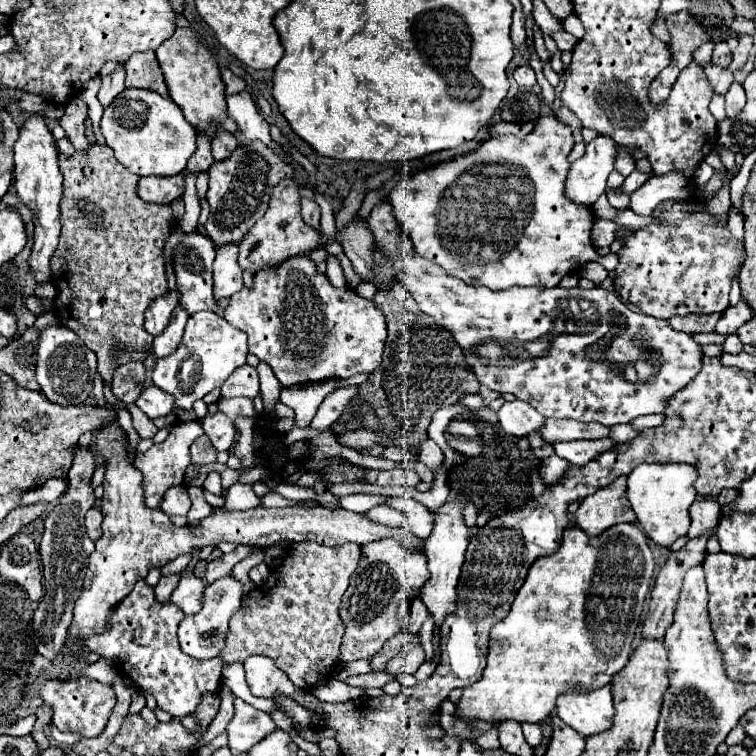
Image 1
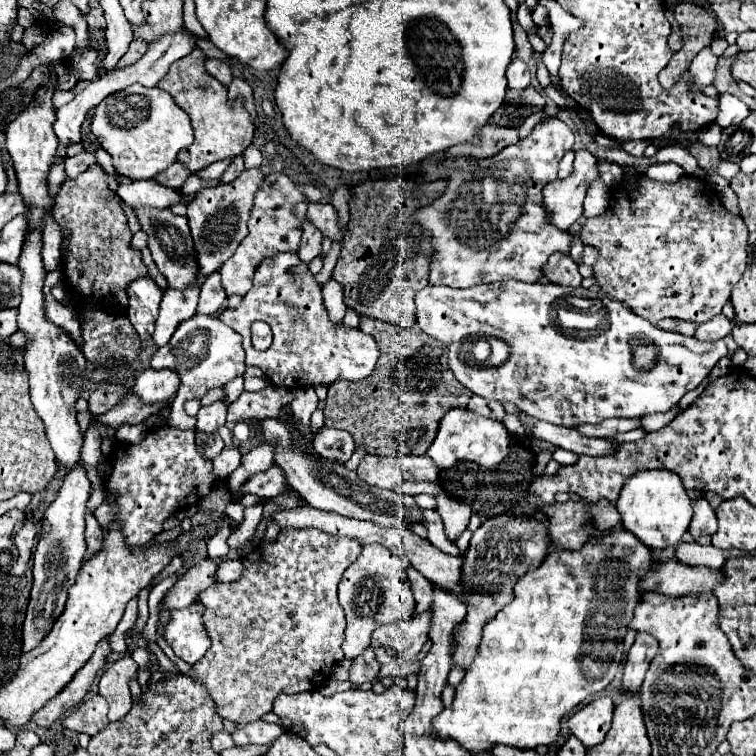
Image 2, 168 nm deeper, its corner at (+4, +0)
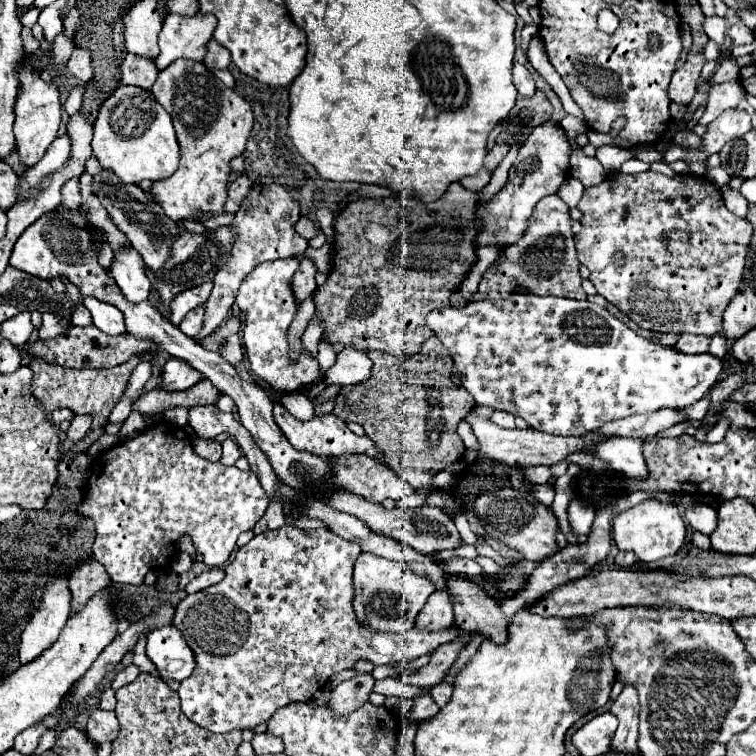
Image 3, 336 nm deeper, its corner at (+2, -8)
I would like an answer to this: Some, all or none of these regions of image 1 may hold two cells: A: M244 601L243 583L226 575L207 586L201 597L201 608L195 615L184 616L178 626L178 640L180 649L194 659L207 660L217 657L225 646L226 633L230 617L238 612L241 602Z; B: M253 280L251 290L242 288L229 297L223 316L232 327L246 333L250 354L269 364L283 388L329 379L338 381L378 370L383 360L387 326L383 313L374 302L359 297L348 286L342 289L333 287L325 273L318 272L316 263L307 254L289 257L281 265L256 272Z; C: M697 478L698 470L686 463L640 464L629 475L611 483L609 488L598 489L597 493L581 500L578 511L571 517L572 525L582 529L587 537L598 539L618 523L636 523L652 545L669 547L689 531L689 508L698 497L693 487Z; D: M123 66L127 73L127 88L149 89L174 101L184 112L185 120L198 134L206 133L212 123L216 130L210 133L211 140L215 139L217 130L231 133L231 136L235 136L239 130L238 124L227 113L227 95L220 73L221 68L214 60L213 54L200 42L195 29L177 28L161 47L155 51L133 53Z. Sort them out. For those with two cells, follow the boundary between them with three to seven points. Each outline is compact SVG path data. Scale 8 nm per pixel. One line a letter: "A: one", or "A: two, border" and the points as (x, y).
A: one
B: one
C: two, border (626, 476), (625, 496), (634, 513), (636, 522)
D: two, border (155, 51), (155, 57), (161, 69), (169, 97)

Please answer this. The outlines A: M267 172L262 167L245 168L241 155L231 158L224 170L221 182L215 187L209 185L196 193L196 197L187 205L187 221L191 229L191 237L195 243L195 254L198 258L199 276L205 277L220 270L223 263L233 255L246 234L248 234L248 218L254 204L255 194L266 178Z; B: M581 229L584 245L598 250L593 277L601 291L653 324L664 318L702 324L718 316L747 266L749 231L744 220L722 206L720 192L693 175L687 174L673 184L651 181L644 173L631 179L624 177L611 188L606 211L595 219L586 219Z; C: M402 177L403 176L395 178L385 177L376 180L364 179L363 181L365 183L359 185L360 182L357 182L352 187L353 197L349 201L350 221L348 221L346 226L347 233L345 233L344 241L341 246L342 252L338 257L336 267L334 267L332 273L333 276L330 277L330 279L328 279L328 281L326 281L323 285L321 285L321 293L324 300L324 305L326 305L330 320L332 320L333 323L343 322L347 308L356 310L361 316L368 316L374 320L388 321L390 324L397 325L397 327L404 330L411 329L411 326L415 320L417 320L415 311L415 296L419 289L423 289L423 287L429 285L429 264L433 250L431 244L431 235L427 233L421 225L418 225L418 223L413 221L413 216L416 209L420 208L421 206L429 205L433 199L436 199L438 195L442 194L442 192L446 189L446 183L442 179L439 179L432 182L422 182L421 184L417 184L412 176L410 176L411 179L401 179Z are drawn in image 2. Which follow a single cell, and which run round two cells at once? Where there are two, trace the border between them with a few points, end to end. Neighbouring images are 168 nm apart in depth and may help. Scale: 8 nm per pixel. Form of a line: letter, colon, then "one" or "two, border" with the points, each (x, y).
A: two, border (245, 170), (230, 182), (221, 182)
B: one
C: two, border (333, 275), (342, 286), (343, 300), (346, 308)

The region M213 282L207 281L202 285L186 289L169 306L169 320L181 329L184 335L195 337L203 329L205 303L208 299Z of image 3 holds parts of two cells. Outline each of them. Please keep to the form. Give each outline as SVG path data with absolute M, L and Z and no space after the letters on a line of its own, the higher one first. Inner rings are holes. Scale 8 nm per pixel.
M207 281L202 285L192 287L192 289L186 289L176 298L173 298L169 306L169 320L174 325L179 325L183 321L184 316L187 316L192 309L196 309L197 306L205 306L212 286L213 282Z
M197 306L187 316L184 316L183 321L177 325L178 329L181 329L182 333L188 335L188 337L195 337L200 332L200 329L203 329L204 315L205 306Z

